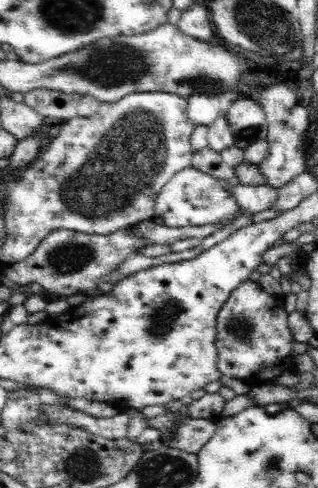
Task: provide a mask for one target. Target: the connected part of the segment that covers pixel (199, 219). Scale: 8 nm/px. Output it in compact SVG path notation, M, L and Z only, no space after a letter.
M192 166L177 172L163 187L156 197L152 220L168 228L184 228L186 226L219 226L217 230L230 226L242 211L238 200L232 195L235 179L216 178Z

